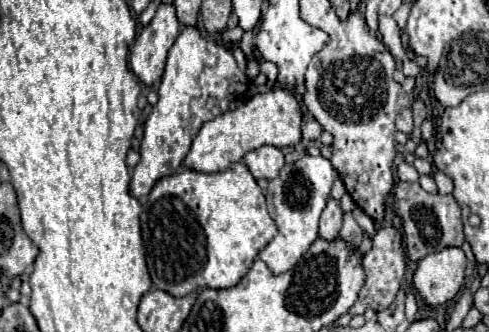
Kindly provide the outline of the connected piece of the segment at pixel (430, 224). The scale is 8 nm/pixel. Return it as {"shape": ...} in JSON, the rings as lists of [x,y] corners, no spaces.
{"shape":[[[397,183],[395,199],[395,213],[403,219],[405,247],[411,261],[419,261],[425,255],[437,253],[445,247],[461,247],[461,243],[465,241],[461,207],[453,199],[453,195],[431,195],[423,191],[419,183]]]}

